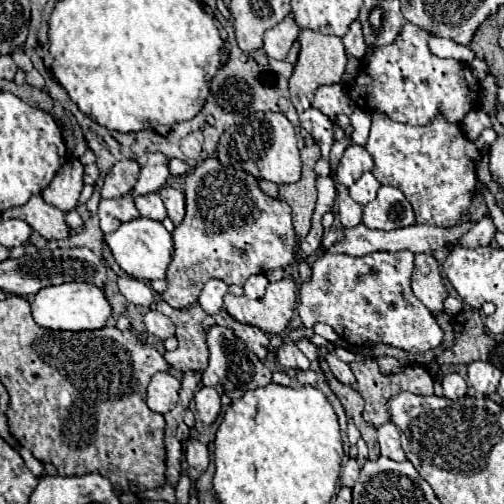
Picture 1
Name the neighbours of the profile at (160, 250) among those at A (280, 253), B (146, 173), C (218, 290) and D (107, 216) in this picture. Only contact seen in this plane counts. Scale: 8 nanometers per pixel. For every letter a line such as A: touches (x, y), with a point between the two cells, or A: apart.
A: touches (172, 256)
B: apart
C: apart
D: touches (120, 225)

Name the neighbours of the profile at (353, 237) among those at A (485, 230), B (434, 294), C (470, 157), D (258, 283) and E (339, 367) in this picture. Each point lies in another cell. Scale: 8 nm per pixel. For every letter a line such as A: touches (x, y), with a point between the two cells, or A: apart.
A: touches (459, 237)
B: touches (423, 252)
C: touches (442, 227)
D: apart
E: apart

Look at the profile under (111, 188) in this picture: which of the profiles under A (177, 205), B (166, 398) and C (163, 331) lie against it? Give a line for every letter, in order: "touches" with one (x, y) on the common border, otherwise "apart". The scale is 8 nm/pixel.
A: apart
B: apart
C: apart

